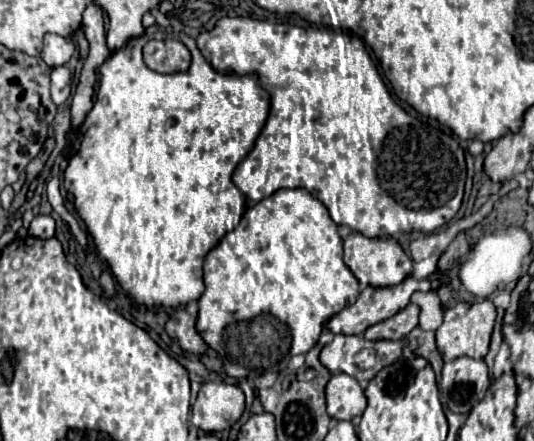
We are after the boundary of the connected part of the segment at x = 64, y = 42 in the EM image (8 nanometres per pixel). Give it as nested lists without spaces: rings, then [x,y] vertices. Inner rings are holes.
[[[46,35],[44,37],[44,49],[42,49],[42,59],[50,67],[60,67],[70,61],[74,55],[76,47],[70,39],[64,39],[60,35]]]

